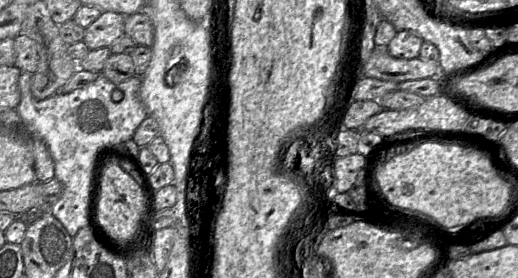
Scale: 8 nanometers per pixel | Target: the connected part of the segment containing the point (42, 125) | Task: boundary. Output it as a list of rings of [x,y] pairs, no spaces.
[[[21,72],[19,78],[21,100],[16,110],[24,122],[25,131],[31,131],[42,138],[50,151],[54,161],[55,178],[63,184],[63,192],[49,207],[50,212],[63,224],[70,236],[75,237],[81,228],[87,226],[89,177],[96,151],[104,145],[120,144],[132,139],[135,130],[148,116],[148,110],[140,98],[141,77],[134,75],[122,82],[114,83],[101,72],[98,79],[85,87],[69,93],[55,93],[42,100],[32,95],[31,78],[32,73]]]

